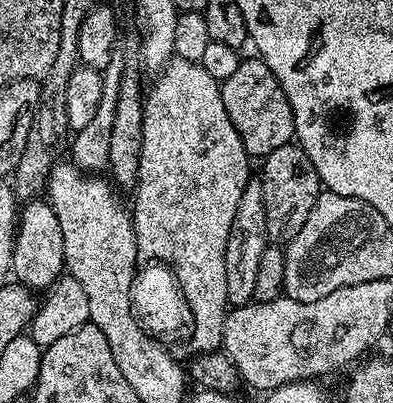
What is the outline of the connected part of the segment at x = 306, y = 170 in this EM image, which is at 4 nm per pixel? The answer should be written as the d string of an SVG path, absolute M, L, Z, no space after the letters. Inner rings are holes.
M295 141L263 156L262 163L264 172L259 172L258 178L266 205L266 233L273 244L287 245L298 233L298 229L306 225L306 217L310 217L310 209L314 209L318 201L322 190L318 169L314 169L314 161L306 157L304 150Z

